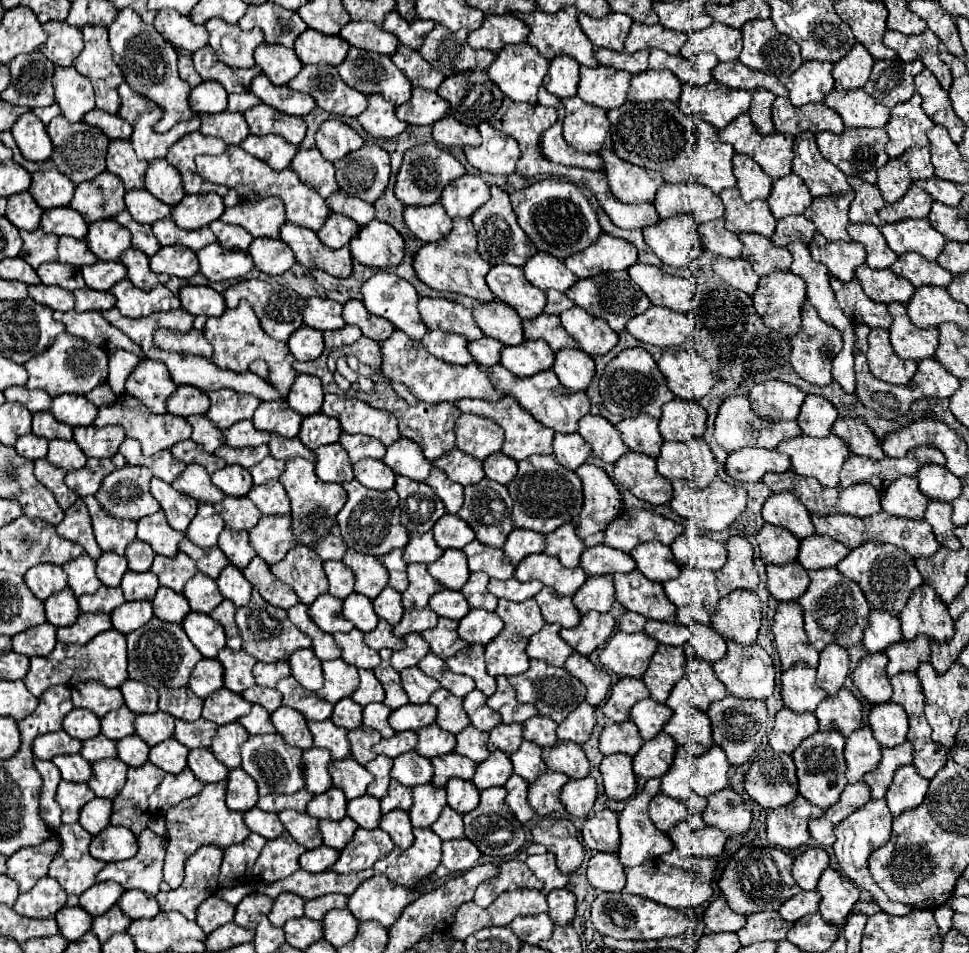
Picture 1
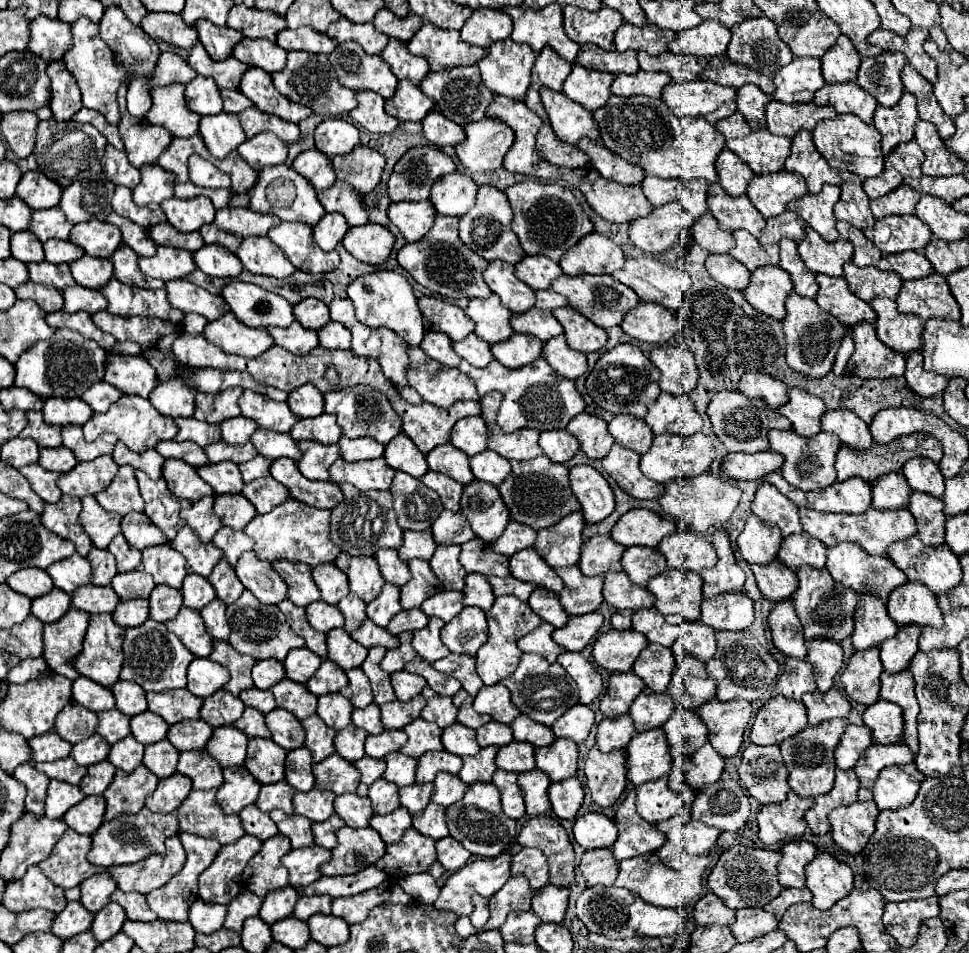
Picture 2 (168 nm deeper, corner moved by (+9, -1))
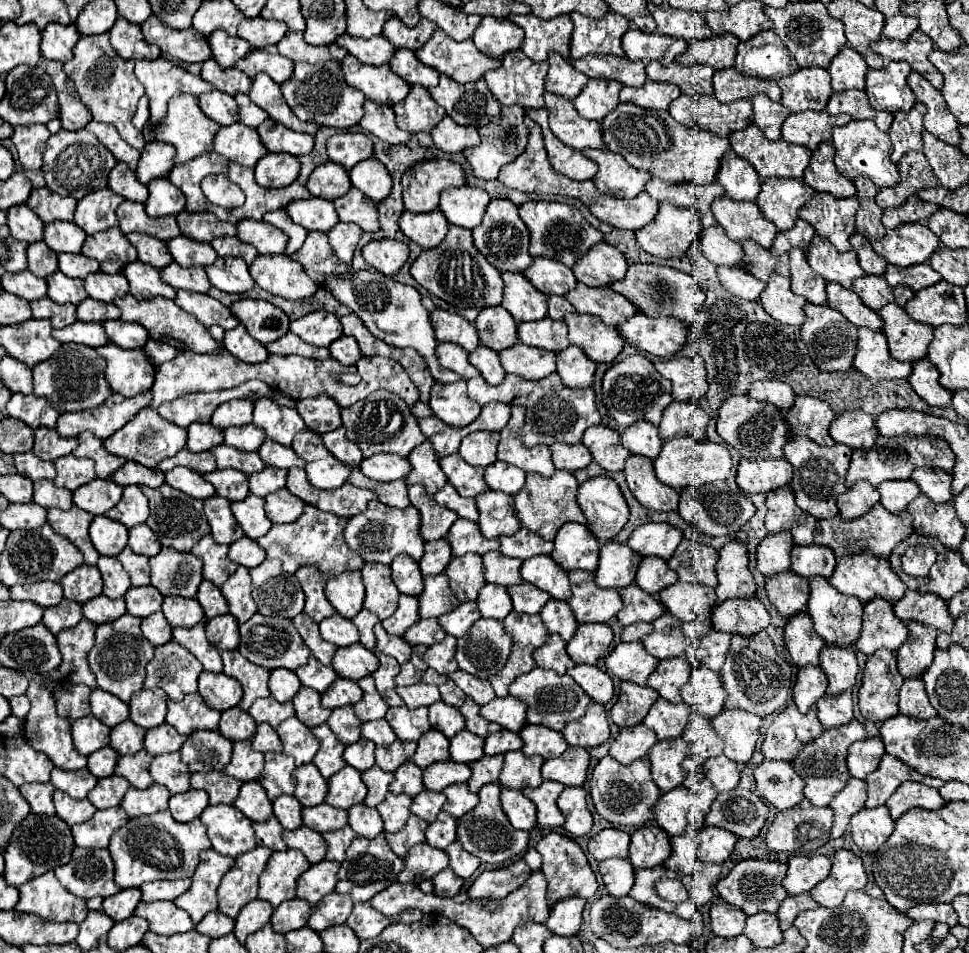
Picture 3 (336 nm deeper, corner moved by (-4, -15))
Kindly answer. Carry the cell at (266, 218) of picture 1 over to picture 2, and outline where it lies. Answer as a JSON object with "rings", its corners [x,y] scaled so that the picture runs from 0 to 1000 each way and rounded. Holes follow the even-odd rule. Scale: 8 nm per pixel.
{"rings":[[[231,217],[223,221],[221,234],[227,240],[244,244],[248,249],[260,249],[260,247],[275,247],[281,236],[289,234],[289,230],[281,224],[264,224],[260,219]]]}

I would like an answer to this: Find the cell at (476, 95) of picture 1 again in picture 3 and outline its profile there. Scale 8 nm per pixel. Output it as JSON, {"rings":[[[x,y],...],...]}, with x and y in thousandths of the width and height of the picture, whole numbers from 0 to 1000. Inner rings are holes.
{"rings":[[[455,79],[453,89],[443,93],[443,98],[474,131],[494,133],[505,129],[505,125],[517,116],[517,110],[509,104],[498,83],[476,89],[461,79]]]}

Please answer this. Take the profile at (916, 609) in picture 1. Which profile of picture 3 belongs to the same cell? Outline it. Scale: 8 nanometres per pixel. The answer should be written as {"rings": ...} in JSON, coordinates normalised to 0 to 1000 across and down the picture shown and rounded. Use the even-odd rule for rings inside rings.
{"rings":[[[936,618],[934,624],[922,635],[922,641],[930,652],[948,652],[969,662],[983,660],[983,647],[979,643],[977,631],[973,631],[969,624]]]}

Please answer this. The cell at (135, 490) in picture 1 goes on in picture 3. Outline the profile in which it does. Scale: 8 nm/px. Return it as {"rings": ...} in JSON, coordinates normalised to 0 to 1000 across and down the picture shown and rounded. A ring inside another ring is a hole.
{"rings":[[[133,509],[127,513],[127,522],[121,528],[121,532],[117,532],[115,536],[108,538],[112,545],[127,549],[129,553],[137,553],[141,549],[150,549],[150,545],[154,542],[154,532],[152,532],[152,524],[146,517],[146,513],[141,509]]]}

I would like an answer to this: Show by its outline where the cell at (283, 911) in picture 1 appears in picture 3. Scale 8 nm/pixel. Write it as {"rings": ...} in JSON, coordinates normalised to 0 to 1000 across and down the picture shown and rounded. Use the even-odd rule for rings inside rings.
{"rings":[[[298,943],[290,948],[280,962],[280,973],[286,979],[298,979],[317,971],[321,960],[321,950],[313,943]]]}

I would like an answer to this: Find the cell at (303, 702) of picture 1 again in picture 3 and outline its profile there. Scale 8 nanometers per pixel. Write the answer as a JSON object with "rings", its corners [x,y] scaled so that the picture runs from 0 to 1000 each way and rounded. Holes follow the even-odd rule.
{"rings":[[[319,721],[309,723],[309,727],[302,731],[302,742],[304,742],[304,752],[317,763],[333,761],[342,750],[342,744],[331,740],[331,727]]]}

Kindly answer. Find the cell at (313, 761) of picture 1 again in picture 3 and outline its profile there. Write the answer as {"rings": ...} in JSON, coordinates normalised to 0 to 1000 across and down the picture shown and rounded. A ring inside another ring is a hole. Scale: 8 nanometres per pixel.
{"rings":[[[323,801],[309,803],[302,809],[302,820],[304,820],[302,836],[313,847],[323,847],[323,845],[333,843],[337,834],[337,820],[329,813],[329,807]]]}

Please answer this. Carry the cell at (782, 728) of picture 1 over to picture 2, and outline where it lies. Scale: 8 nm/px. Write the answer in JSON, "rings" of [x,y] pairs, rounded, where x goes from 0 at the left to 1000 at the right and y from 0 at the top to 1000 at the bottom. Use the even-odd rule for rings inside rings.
{"rings":[[[799,731],[780,748],[774,775],[780,782],[803,782],[809,775],[826,769],[834,761],[832,744],[826,736]]]}

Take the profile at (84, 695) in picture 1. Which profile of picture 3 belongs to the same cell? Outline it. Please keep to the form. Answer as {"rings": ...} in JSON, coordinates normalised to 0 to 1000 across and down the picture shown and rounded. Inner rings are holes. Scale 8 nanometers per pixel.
{"rings":[[[96,723],[94,744],[96,744],[96,750],[110,763],[119,763],[133,752],[133,740],[104,723]]]}

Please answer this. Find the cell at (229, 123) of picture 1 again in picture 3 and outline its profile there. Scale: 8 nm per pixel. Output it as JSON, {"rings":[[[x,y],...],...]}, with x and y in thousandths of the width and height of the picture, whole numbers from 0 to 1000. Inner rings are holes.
{"rings":[[[251,129],[228,133],[222,142],[222,158],[232,167],[253,175],[263,175],[265,169],[276,163],[276,156],[269,150],[265,137],[253,133]]]}

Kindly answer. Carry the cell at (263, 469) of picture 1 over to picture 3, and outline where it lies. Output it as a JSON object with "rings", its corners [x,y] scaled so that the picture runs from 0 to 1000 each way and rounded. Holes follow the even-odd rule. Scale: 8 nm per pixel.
{"rings":[[[273,490],[271,494],[265,494],[265,496],[257,498],[257,515],[267,519],[267,522],[273,522],[273,519],[278,519],[286,513],[292,513],[294,511],[294,501],[296,501],[294,492]]]}

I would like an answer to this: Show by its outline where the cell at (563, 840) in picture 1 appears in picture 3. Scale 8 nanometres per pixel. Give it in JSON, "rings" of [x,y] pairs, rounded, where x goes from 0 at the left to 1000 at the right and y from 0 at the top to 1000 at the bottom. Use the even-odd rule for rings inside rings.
{"rings":[[[569,872],[569,874],[564,874],[552,887],[552,891],[560,899],[558,914],[560,914],[562,922],[564,922],[564,927],[567,927],[567,931],[564,931],[564,943],[567,943],[569,950],[575,948],[575,945],[579,945],[579,943],[583,943],[583,941],[604,941],[604,943],[608,943],[608,941],[614,939],[618,927],[614,922],[614,916],[608,910],[608,903],[604,899],[602,891],[591,880],[579,876],[579,874]]]}

